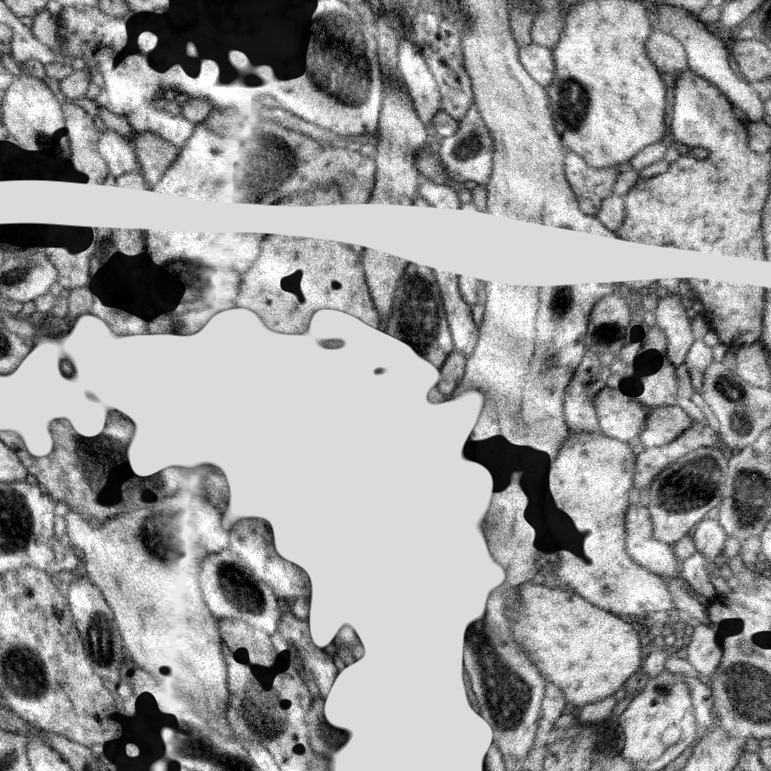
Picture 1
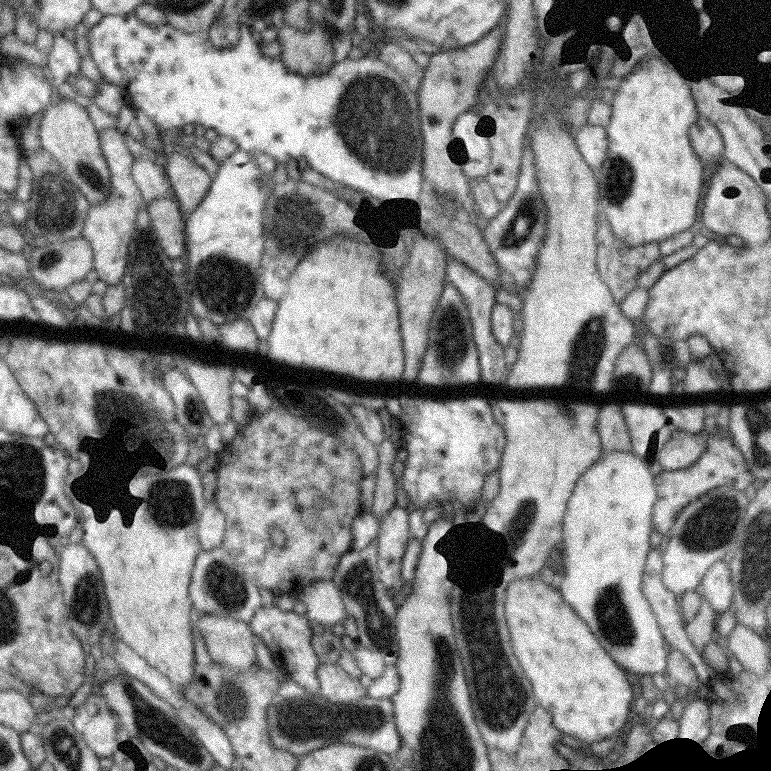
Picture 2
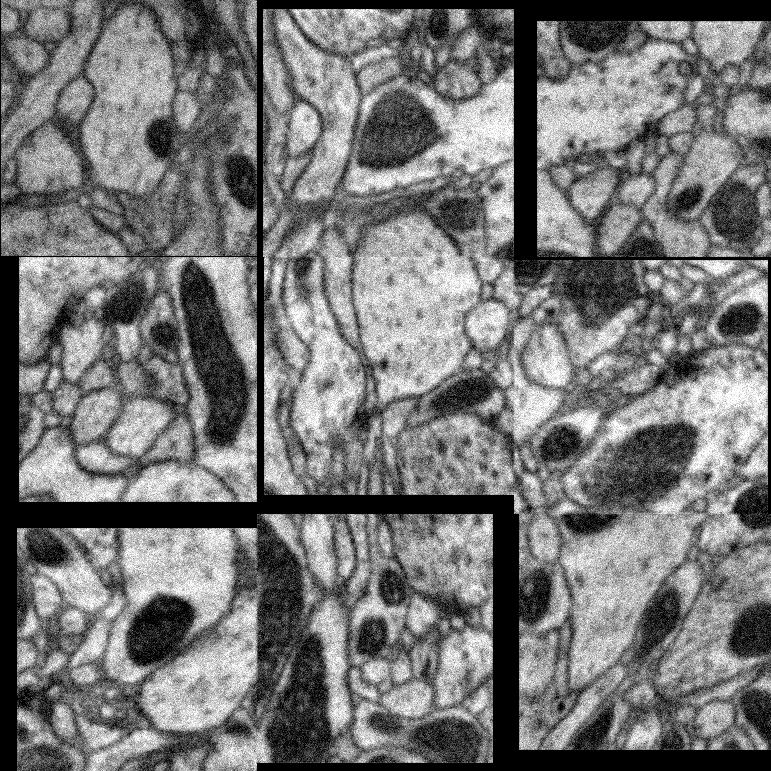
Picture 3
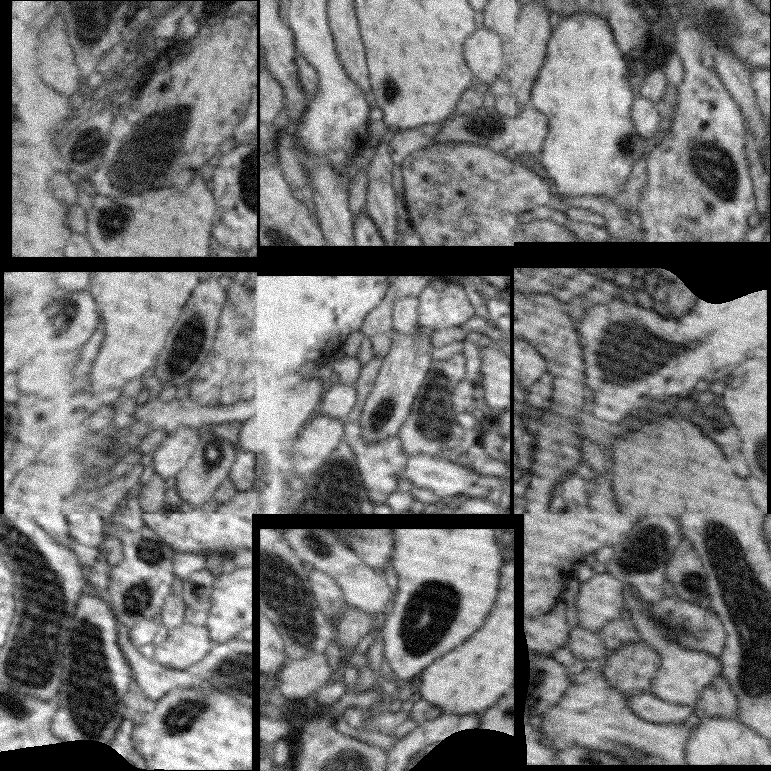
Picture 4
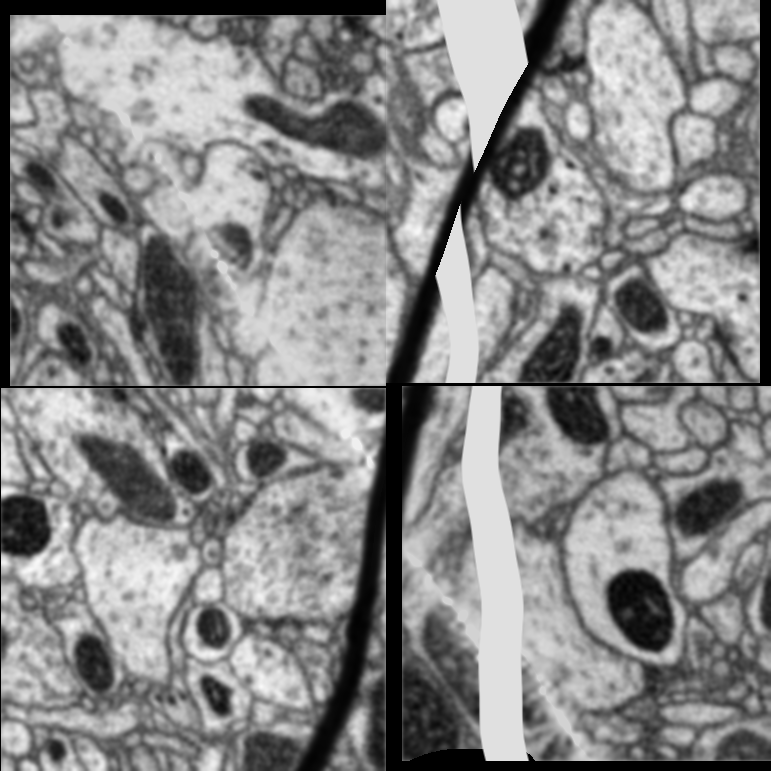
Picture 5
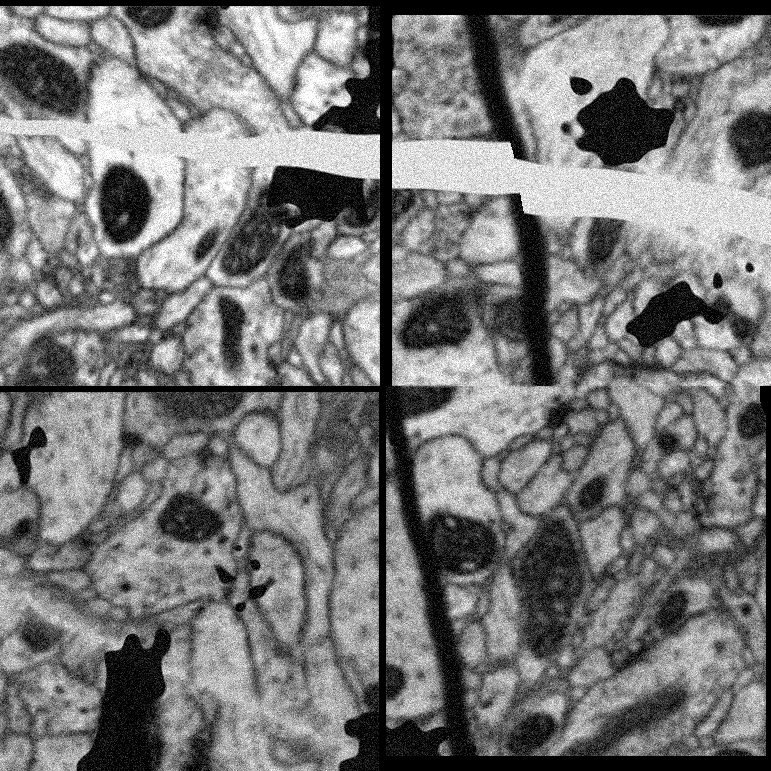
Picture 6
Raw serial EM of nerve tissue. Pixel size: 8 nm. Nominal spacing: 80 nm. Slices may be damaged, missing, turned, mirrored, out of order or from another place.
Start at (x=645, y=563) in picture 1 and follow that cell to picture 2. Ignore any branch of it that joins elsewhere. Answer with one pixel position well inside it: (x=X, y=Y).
(x=669, y=616)

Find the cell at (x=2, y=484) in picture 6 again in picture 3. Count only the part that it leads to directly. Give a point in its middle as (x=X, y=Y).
(x=29, y=57)

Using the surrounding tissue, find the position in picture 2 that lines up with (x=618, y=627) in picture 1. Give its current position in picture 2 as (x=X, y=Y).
(x=614, y=673)

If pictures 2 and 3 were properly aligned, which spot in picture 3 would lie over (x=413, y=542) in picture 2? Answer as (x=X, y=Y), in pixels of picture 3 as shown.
(x=345, y=540)

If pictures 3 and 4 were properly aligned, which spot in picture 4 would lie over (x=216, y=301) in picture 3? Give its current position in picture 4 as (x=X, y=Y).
(x=743, y=547)

